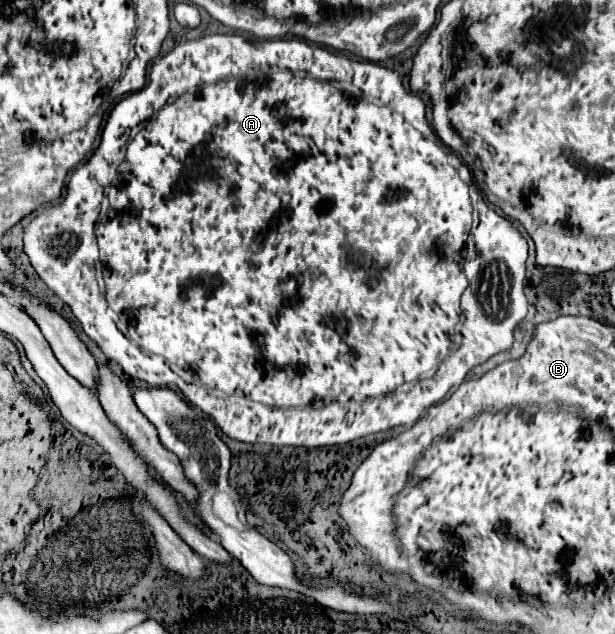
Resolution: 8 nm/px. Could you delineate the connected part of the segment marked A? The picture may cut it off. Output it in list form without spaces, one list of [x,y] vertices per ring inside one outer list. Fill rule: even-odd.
[[[216,33],[216,35],[206,35],[206,37],[200,37],[200,39],[194,39],[194,41],[184,41],[184,43],[180,43],[180,45],[176,45],[176,47],[174,47],[174,49],[172,49],[172,51],[170,51],[170,53],[168,53],[168,55],[164,55],[164,57],[160,57],[160,59],[158,59],[158,61],[156,61],[156,63],[154,63],[154,65],[152,65],[152,69],[150,69],[150,77],[148,77],[148,85],[146,85],[146,87],[144,87],[144,89],[140,89],[140,91],[136,91],[136,93],[130,93],[130,95],[126,95],[126,97],[124,97],[124,99],[122,99],[122,101],[120,101],[120,103],[118,103],[118,105],[116,105],[116,107],[114,107],[114,109],[112,109],[112,113],[110,113],[110,117],[108,117],[108,121],[106,121],[106,127],[104,127],[104,131],[102,131],[102,141],[100,141],[100,145],[98,145],[98,149],[96,149],[96,151],[94,151],[94,155],[92,155],[92,157],[90,157],[90,159],[88,159],[88,161],[86,161],[86,163],[82,163],[82,165],[78,165],[78,167],[76,167],[76,169],[74,169],[74,173],[72,173],[72,175],[70,175],[70,181],[68,181],[68,193],[66,193],[66,197],[64,197],[64,201],[62,201],[62,203],[60,203],[60,205],[48,205],[48,207],[42,207],[42,209],[38,209],[38,211],[34,211],[34,213],[32,213],[32,215],[30,215],[30,221],[28,221],[28,225],[26,225],[26,231],[24,231],[24,251],[26,251],[26,255],[28,255],[28,259],[30,259],[30,263],[32,263],[32,267],[34,267],[34,269],[36,269],[36,273],[38,273],[38,275],[40,275],[40,279],[42,279],[42,281],[44,281],[44,283],[46,283],[46,285],[48,285],[48,287],[50,287],[50,289],[52,289],[52,291],[54,291],[54,293],[56,293],[56,295],[58,295],[58,297],[60,297],[60,299],[62,299],[62,301],[64,301],[64,303],[66,303],[66,305],[68,305],[68,307],[70,307],[70,309],[72,309],[72,313],[74,313],[74,315],[76,315],[76,319],[78,319],[78,321],[80,321],[80,323],[82,323],[82,329],[84,329],[84,333],[86,333],[86,335],[88,335],[88,337],[90,337],[90,339],[94,339],[94,341],[96,341],[96,343],[98,343],[98,347],[100,347],[100,349],[102,349],[102,351],[104,351],[104,353],[106,353],[106,355],[108,355],[108,357],[110,357],[110,359],[114,359],[114,361],[116,361],[116,363],[118,363],[118,365],[120,365],[120,367],[122,367],[122,369],[124,369],[124,373],[126,373],[126,375],[128,375],[128,377],[132,377],[132,379],[140,379],[140,381],[146,381],[146,383],[148,383],[148,385],[150,385],[150,387],[170,387],[170,389],[174,389],[174,391],[176,391],[176,389],[178,389],[178,391],[180,391],[180,393],[182,393],[182,397],[184,397],[184,399],[186,399],[186,401],[188,401],[188,403],[190,403],[190,405],[196,405],[196,407],[200,407],[200,409],[202,409],[202,411],[204,411],[204,413],[206,413],[206,415],[210,415],[210,417],[212,417],[212,419],[214,419],[214,421],[216,421],[216,425],[218,425],[218,427],[220,427],[220,429],[222,429],[222,433],[224,433],[224,435],[226,435],[226,437],[230,437],[230,439],[236,439],[236,441],[244,441],[244,443],[266,443],[266,445],[296,445],[296,447],[300,447],[300,445],[304,445],[304,447],[324,447],[324,445],[338,445],[338,443],[348,443],[348,441],[354,441],[354,439],[358,439],[358,437],[364,437],[364,435],[370,435],[370,433],[378,433],[378,432],[381,432],[381,431],[386,431],[386,430],[388,430],[388,429],[391,429],[391,428],[393,428],[393,427],[398,427],[398,435],[399,435],[399,434],[400,434],[400,433],[402,433],[402,432],[403,432],[403,431],[405,431],[405,430],[407,430],[407,429],[408,429],[408,428],[409,428],[409,429],[410,429],[410,428],[411,428],[411,427],[412,427],[412,426],[413,426],[413,425],[414,425],[414,424],[415,424],[415,423],[416,423],[416,421],[418,421],[418,419],[421,419],[421,418],[422,418],[422,415],[426,415],[426,411],[428,411],[428,407],[431,407],[431,406],[432,406],[432,405],[438,405],[438,403],[442,403],[442,401],[446,401],[446,399],[448,399],[448,397],[450,397],[450,395],[452,395],[452,393],[455,393],[455,392],[456,392],[456,391],[457,391],[457,390],[458,390],[458,388],[459,388],[459,387],[460,387],[460,385],[461,385],[461,384],[462,384],[462,383],[464,383],[464,382],[466,382],[466,381],[472,381],[472,379],[480,379],[480,377],[482,377],[482,375],[485,375],[485,374],[486,374],[486,373],[487,373],[487,372],[488,372],[488,371],[490,371],[490,369],[494,369],[494,367],[498,367],[498,365],[502,365],[502,363],[506,363],[506,361],[516,361],[516,359],[520,359],[520,357],[522,357],[522,355],[524,355],[524,353],[526,353],[526,349],[527,349],[527,346],[528,346],[528,344],[529,344],[529,343],[530,343],[530,341],[531,341],[531,340],[532,340],[532,338],[533,338],[533,335],[534,335],[534,331],[535,331],[535,327],[534,327],[534,329],[532,329],[532,321],[526,321],[526,317],[528,317],[528,301],[526,301],[526,298],[527,298],[527,297],[526,297],[526,295],[524,295],[524,263],[526,263],[526,257],[528,257],[528,245],[526,245],[526,239],[524,239],[524,237],[522,237],[522,235],[520,235],[520,233],[518,233],[518,229],[516,229],[516,227],[514,227],[514,225],[512,225],[512,223],[510,223],[510,221],[508,221],[508,219],[504,219],[504,217],[500,217],[500,215],[498,215],[498,213],[496,213],[496,211],[494,211],[494,209],[490,209],[490,207],[488,207],[488,205],[486,205],[486,201],[484,201],[484,199],[482,199],[482,195],[480,195],[480,191],[478,191],[478,187],[476,187],[476,185],[474,185],[474,181],[472,181],[472,175],[470,175],[470,171],[469,171],[469,170],[468,170],[468,168],[467,168],[467,166],[466,166],[466,165],[464,165],[464,164],[463,164],[463,163],[462,163],[462,161],[461,161],[461,159],[458,159],[458,157],[456,157],[456,155],[454,155],[454,153],[452,153],[452,151],[451,151],[451,149],[449,149],[449,148],[448,148],[448,147],[447,147],[447,146],[444,146],[444,147],[442,147],[442,145],[440,145],[440,144],[441,144],[441,141],[440,141],[440,140],[439,140],[439,138],[438,138],[438,136],[437,136],[437,135],[436,135],[436,133],[435,133],[435,132],[434,132],[434,130],[433,130],[433,129],[432,129],[432,127],[430,127],[430,125],[428,125],[428,121],[426,121],[426,105],[424,105],[424,101],[422,101],[422,99],[420,99],[420,97],[418,97],[418,95],[416,95],[416,93],[406,93],[406,89],[404,89],[404,87],[402,87],[402,81],[400,81],[400,77],[398,77],[398,73],[396,73],[396,71],[392,71],[392,69],[386,69],[386,67],[382,67],[382,65],[378,65],[378,63],[372,63],[372,61],[354,61],[354,59],[350,59],[350,57],[346,57],[346,55],[340,55],[340,53],[330,53],[330,51],[328,51],[328,49],[324,49],[324,47],[318,47],[318,45],[308,45],[308,43],[306,43],[306,41],[302,41],[302,39],[288,39],[288,37],[286,37],[286,39],[264,39],[264,41],[260,41],[260,39],[250,39],[250,37],[244,37],[244,35],[224,35],[224,33]],[[144,121],[148,121],[148,123],[146,123],[146,125],[144,125],[144,127],[142,127],[142,129],[140,129],[140,131],[138,131],[138,135],[136,135],[136,137],[134,137],[134,139],[132,139],[132,143],[130,143],[130,145],[128,145],[128,147],[126,147],[126,155],[124,155],[124,145],[126,145],[126,143],[128,143],[128,137],[130,137],[130,131],[132,131],[132,127],[136,127],[136,125],[138,125],[138,123],[142,123],[142,122],[144,122]],[[108,186],[110,186],[110,195],[108,195],[108,197],[110,197],[110,207],[108,207],[108,211],[106,211],[106,215],[104,215],[104,217],[102,217],[102,219],[100,219],[100,225],[98,225],[98,237],[96,237],[96,223],[98,223],[98,220],[99,220],[99,215],[100,215],[100,203],[102,203],[102,199],[103,199],[103,198],[104,198],[104,196],[105,196],[105,189],[106,189],[106,187],[108,187]],[[104,261],[108,261],[108,263],[110,263],[110,265],[106,265],[106,267],[110,267],[110,269],[108,269],[108,277],[104,277],[104,281],[103,281],[103,270],[104,270],[104,268],[103,268],[103,265],[102,265],[102,263],[104,263]],[[106,281],[108,281],[108,283],[114,283],[114,281],[116,281],[116,289],[118,289],[118,291],[120,291],[120,293],[116,293],[116,305],[118,305],[118,311],[120,311],[120,312],[109,312],[109,310],[108,310],[108,307],[110,307],[110,305],[104,305],[104,299],[106,299],[106,290],[105,290],[105,289],[104,289],[104,283],[106,283]],[[508,351],[516,351],[516,359],[506,359],[506,357],[504,357],[504,355],[506,355],[506,353],[508,353]]]

